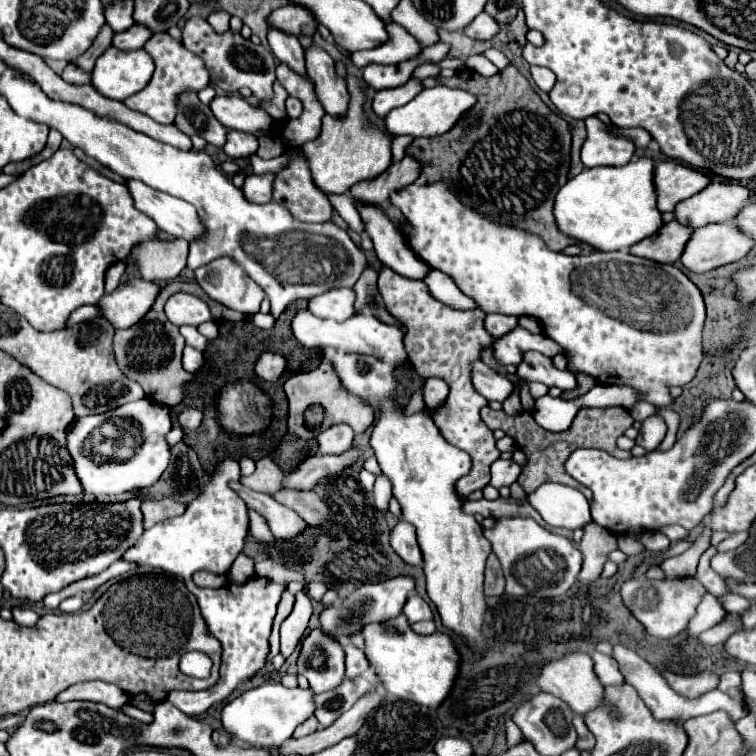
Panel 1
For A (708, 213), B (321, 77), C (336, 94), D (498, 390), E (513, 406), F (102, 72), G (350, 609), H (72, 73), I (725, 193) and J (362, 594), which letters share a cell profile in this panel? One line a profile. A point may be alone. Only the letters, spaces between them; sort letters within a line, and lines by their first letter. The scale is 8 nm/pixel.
A I
B C
D
E
F
G J
H

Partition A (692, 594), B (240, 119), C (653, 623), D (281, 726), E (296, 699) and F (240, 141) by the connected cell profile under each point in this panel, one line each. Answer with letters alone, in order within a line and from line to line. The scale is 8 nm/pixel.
A C
B
D E
F

